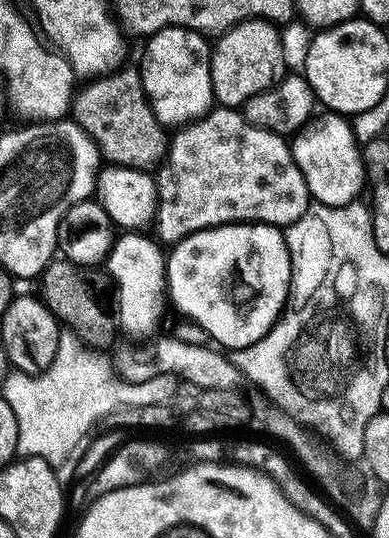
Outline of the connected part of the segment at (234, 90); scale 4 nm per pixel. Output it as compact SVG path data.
M252 18L250 22L242 22L226 31L214 43L211 56L211 93L220 107L242 107L250 98L265 92L284 77L288 67L286 68L287 58L283 55L279 30L280 27L274 22Z

